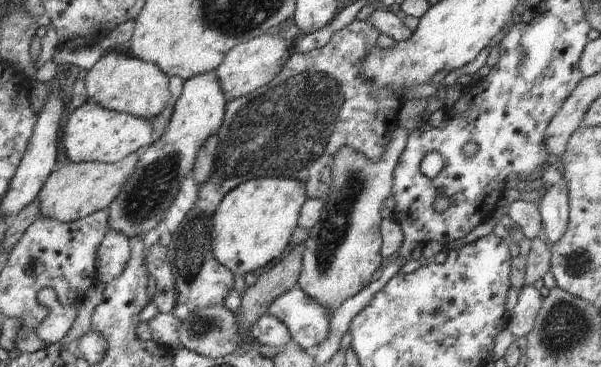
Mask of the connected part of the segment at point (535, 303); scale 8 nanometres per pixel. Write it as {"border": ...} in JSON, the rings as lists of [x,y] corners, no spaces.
{"border":[[[533,286],[520,289],[517,305],[507,313],[506,329],[517,337],[525,337],[534,326],[534,319],[541,307],[543,297]]]}

